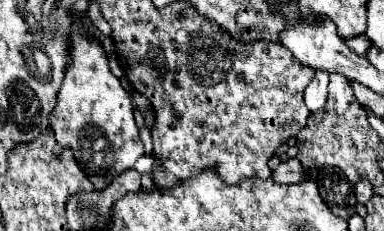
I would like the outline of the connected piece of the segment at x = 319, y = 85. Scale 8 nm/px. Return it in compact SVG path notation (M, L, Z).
M315 70L313 82L305 88L305 104L307 104L307 108L311 112L319 110L325 104L325 100L327 100L327 84L329 84L329 74Z

